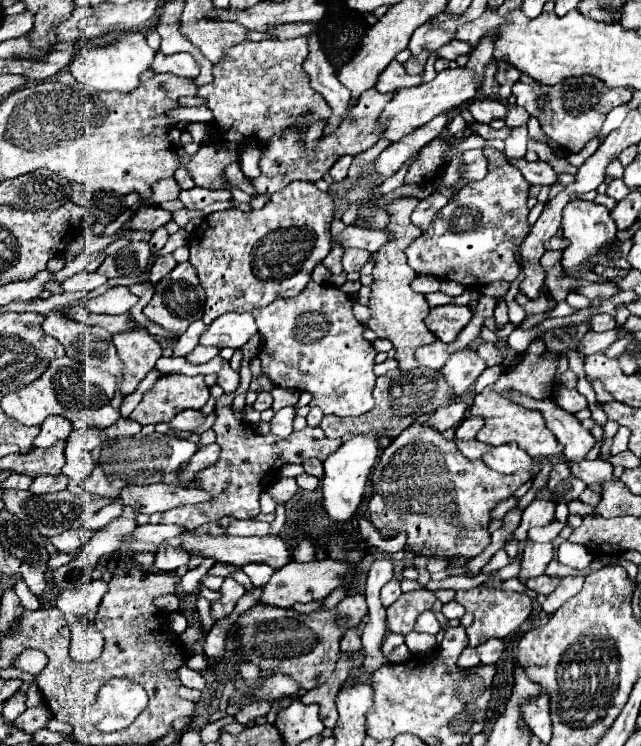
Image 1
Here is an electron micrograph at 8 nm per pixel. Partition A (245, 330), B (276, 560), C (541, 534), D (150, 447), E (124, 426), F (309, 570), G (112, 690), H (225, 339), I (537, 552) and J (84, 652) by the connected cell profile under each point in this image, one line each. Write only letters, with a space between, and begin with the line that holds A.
A H
B
C
D
E
F
G
I
J

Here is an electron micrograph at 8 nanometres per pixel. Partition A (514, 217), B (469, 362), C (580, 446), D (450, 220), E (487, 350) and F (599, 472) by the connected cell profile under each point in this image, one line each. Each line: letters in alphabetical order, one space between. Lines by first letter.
A D
B
C
E
F

